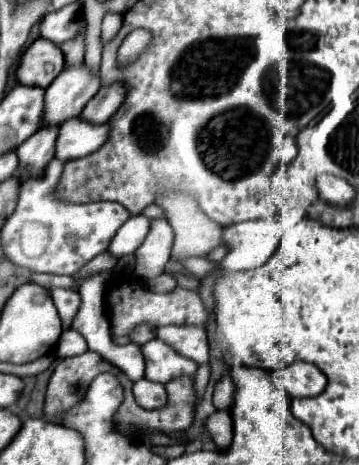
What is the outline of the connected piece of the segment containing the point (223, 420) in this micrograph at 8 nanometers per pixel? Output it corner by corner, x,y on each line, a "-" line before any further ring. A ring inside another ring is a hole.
223,411
223,415
211,415
205,420
205,426
219,449
224,449
231,444
233,427
230,412

